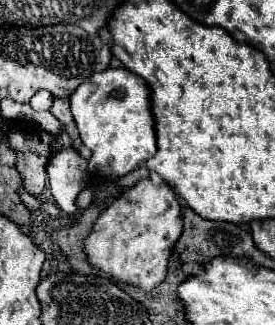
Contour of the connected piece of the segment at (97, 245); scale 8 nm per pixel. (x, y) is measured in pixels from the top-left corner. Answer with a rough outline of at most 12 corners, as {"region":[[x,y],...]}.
{"region":[[139,180],[97,218],[87,260],[159,286],[183,232],[169,182]]}

